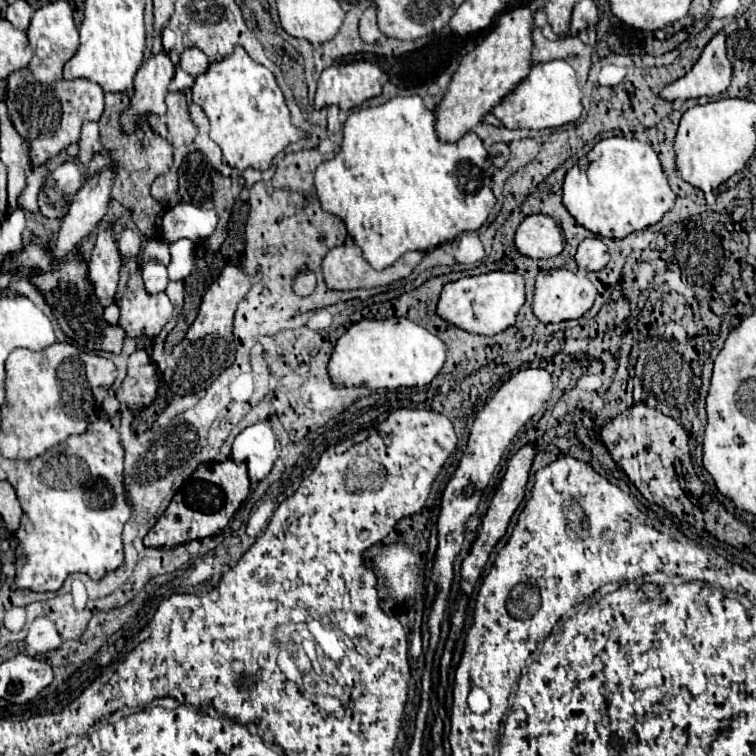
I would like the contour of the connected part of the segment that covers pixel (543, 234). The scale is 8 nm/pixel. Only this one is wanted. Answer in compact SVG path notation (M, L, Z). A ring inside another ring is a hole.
M541 213L525 217L515 233L515 247L525 257L555 257L563 251L563 245L565 237L561 225Z

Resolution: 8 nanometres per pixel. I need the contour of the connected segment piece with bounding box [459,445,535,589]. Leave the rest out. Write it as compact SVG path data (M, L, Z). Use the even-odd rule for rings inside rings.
M525 445L525 447L521 447L521 449L509 459L507 471L505 471L505 475L503 475L503 479L501 479L501 485L499 485L495 497L491 499L491 505L489 505L487 515L485 515L485 519L483 519L483 525L481 525L481 529L479 529L479 535L477 535L477 539L475 539L469 555L467 555L467 557L463 559L463 563L461 563L461 581L459 581L459 583L461 583L461 585L459 585L461 589L467 587L467 585L463 585L463 583L477 583L477 581L481 579L481 573L483 573L483 569L485 569L485 563L487 563L487 559L489 559L495 543L505 535L507 525L509 525L513 513L517 511L517 507L521 505L521 501L523 501L523 497L525 497L525 485L527 485L527 477L529 477L529 469L531 469L533 457L535 457L535 447L533 447L533 445Z

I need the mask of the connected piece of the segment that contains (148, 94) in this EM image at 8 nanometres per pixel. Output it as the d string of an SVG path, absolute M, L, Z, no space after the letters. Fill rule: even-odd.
M167 53L151 55L135 75L131 105L121 113L123 133L135 133L137 121L147 115L165 113L165 97L173 79L173 65Z

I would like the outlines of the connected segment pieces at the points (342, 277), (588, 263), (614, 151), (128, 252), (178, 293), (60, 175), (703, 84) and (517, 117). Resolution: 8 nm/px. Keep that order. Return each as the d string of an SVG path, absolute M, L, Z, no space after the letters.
M341 245L341 247L335 247L331 249L325 259L323 259L323 279L327 283L329 289L333 291L351 291L351 289L373 289L373 287L379 287L379 285L391 285L393 281L399 281L399 279L405 279L413 269L415 265L421 261L423 253L419 251L411 251L411 253L405 253L403 257L399 257L391 267L383 269L383 271L375 271L363 257L361 249L357 245Z
M599 237L585 239L579 243L575 261L581 271L601 271L609 263L609 249Z
M625 137L599 141L567 171L563 183L563 205L575 221L595 235L615 239L659 223L661 217L673 209L675 197L651 145Z
M125 229L123 235L119 237L117 245L119 245L119 251L121 251L123 261L137 259L137 257L139 257L139 251L141 251L141 235L139 235L137 231Z
M183 281L168 283L165 293L169 295L171 303L175 305L175 315L179 315L181 309L183 309L183 293L185 293L185 285L183 285Z
M65 161L51 171L47 183L39 191L39 209L49 219L63 219L69 213L69 203L83 185L83 173L75 161Z
M721 31L707 43L693 69L679 81L667 85L661 91L661 97L677 101L721 95L729 87L731 73L733 65L727 57L727 35Z
M567 61L535 63L529 77L509 93L491 113L507 129L551 129L573 123L581 117L581 89L573 67Z

